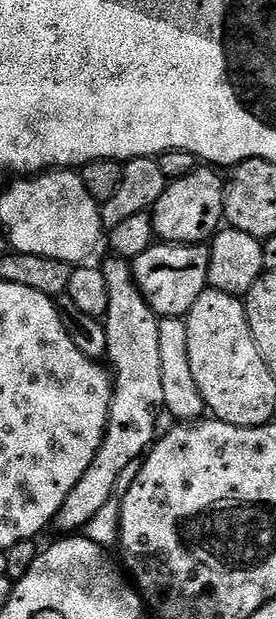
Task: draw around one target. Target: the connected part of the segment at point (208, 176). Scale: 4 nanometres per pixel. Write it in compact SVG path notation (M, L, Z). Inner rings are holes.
M195 168L188 176L175 178L167 185L152 211L154 232L162 242L206 244L218 233L226 212L226 187L218 174L214 168Z

